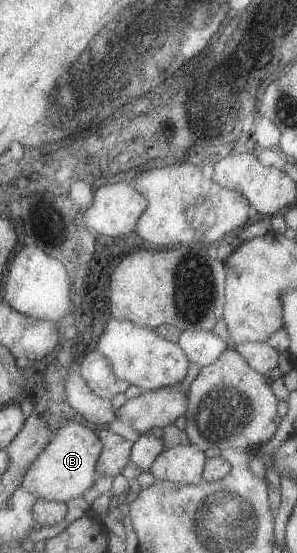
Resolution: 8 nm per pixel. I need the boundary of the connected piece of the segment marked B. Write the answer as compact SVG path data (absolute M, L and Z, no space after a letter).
M78 420L66 421L55 427L52 442L28 469L22 487L50 502L68 503L70 499L78 499L92 488L98 478L98 461L103 447L98 432Z

